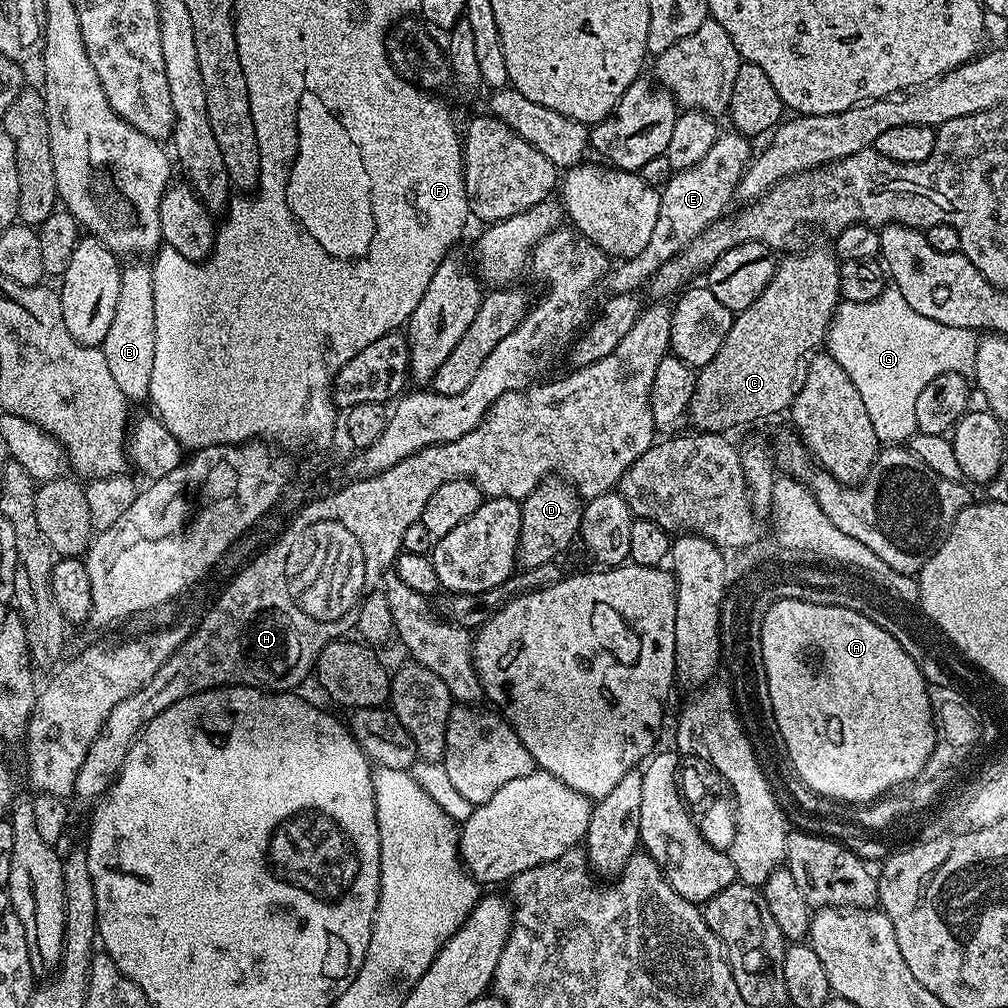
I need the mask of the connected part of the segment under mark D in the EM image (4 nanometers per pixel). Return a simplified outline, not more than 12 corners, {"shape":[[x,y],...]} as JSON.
{"shape":[[559,475],[522,501],[521,569],[577,539],[582,497]]}

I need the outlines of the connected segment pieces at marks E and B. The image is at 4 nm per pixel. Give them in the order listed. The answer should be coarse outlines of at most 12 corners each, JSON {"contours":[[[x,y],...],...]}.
{"contours":[[[721,131],[706,158],[659,189],[659,223],[637,256],[609,267],[635,293],[729,211],[754,155]],[[151,263],[123,265],[102,351],[118,390],[147,401]]]}

